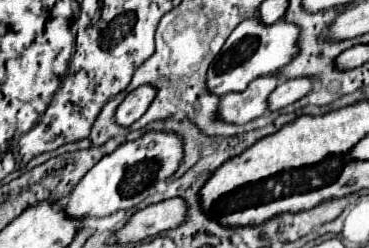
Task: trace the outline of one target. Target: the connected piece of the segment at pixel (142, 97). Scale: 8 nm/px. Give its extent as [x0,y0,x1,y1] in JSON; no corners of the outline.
[116,85,156,127]

